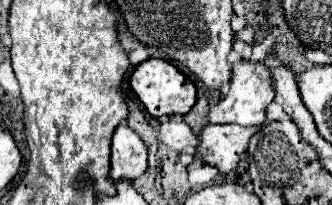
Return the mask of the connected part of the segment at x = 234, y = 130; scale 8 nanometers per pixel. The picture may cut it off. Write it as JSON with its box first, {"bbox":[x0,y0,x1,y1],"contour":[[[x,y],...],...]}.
{"bbox":[196,123,260,175],"contour":[[[236,123],[206,125],[200,133],[200,147],[196,147],[196,157],[204,163],[218,167],[222,175],[236,169],[240,155],[248,149],[250,137],[260,131],[260,127],[242,127]]]}

